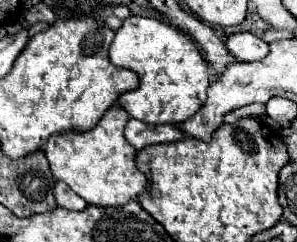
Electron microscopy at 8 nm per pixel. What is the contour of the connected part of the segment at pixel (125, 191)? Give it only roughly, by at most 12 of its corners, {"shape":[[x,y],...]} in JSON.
{"shape":[[115,104],[93,130],[43,146],[53,176],[87,204],[147,188]]}

